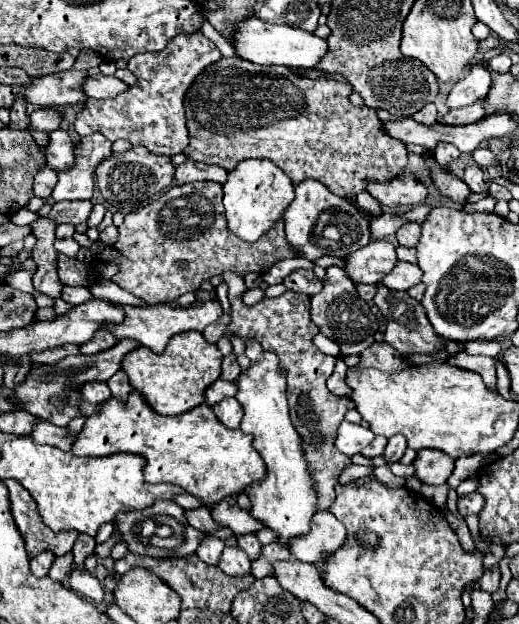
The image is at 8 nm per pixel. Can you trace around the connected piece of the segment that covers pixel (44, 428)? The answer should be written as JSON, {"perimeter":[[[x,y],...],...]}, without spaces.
{"perimeter":[[[39,420],[35,426],[35,432],[31,432],[31,438],[37,444],[49,444],[49,446],[55,446],[63,452],[71,452],[71,446],[73,446],[77,436],[69,434],[67,428],[59,428],[59,426],[53,426],[53,424]]]}

